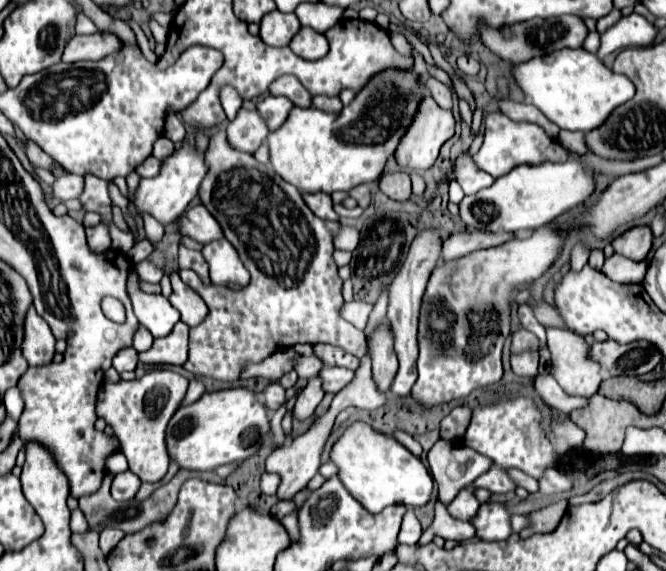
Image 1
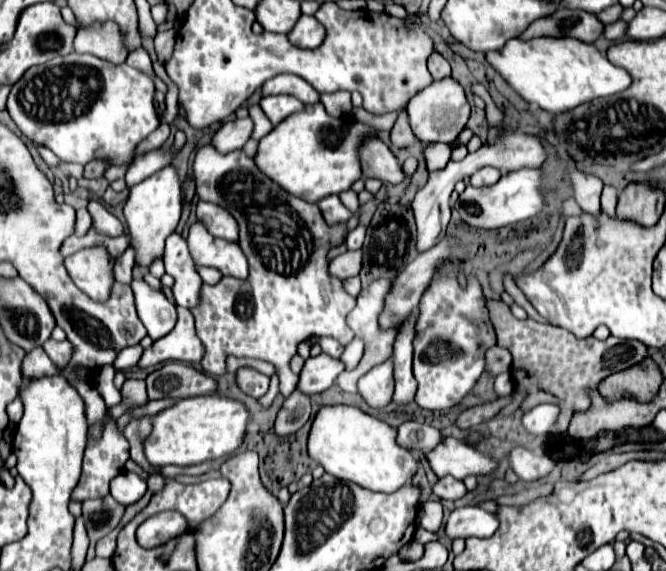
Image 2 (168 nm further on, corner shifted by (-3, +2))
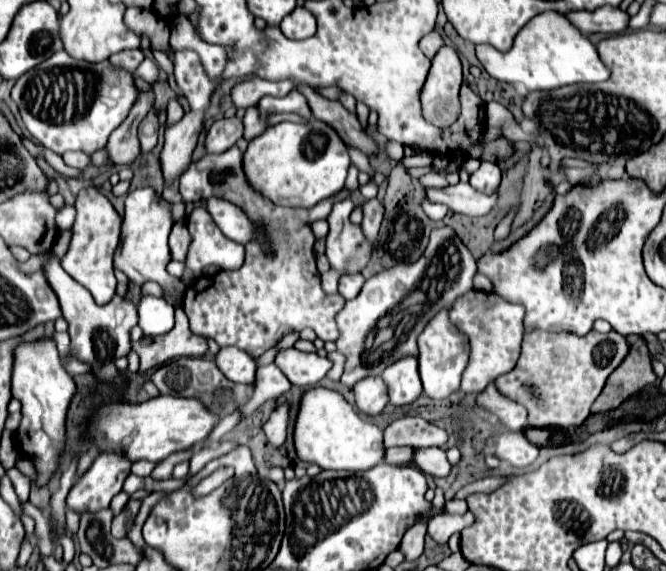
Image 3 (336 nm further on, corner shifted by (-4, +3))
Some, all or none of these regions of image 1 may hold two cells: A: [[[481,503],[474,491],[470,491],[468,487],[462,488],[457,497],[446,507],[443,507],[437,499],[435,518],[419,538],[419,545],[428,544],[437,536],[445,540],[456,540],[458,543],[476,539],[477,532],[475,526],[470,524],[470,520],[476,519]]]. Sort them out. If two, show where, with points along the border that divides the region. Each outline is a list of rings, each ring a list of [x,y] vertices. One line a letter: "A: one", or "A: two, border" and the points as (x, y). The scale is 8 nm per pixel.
A: two, border (446, 507), (454, 517), (469, 522)

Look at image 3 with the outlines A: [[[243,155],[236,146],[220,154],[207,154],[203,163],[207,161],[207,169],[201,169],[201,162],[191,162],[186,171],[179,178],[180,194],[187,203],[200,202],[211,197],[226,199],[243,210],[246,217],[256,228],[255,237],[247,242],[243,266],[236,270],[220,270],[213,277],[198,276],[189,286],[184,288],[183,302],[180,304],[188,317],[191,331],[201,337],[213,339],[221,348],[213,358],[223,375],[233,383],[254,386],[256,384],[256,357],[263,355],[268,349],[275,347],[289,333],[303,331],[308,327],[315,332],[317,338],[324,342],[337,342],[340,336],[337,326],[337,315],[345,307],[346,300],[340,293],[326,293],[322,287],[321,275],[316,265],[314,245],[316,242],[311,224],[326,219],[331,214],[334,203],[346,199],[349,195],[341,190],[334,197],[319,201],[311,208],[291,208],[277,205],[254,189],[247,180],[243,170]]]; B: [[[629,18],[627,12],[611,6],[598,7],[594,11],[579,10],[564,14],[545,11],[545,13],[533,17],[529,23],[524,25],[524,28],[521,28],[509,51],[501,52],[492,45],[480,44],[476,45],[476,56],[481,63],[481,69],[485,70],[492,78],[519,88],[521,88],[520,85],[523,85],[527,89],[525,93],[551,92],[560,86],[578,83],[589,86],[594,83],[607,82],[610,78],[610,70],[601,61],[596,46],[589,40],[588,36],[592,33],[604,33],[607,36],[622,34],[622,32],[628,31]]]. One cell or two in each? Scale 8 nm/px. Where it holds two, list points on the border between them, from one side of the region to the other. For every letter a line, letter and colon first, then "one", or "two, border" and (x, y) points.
A: two, border (221, 348), (223, 346), (237, 346), (255, 357)
B: two, border (564, 14), (573, 25), (587, 36)

